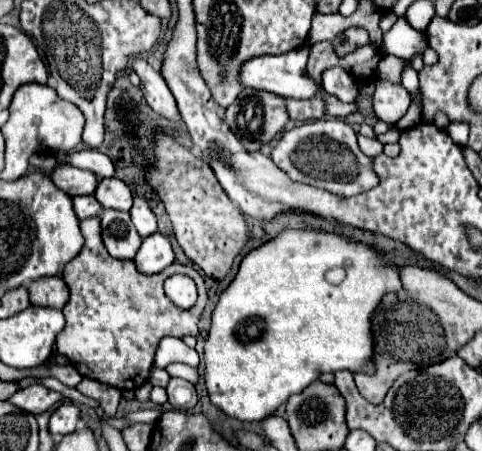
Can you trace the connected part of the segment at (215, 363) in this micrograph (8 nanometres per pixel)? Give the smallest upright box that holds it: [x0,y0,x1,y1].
[204,228,400,422]

